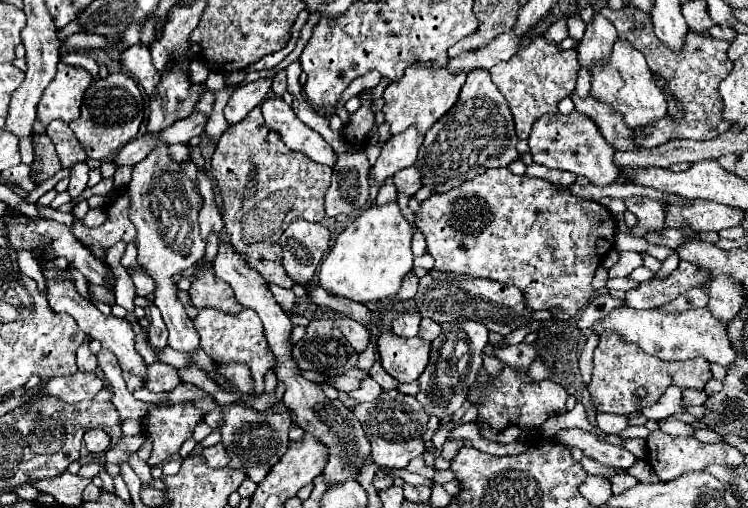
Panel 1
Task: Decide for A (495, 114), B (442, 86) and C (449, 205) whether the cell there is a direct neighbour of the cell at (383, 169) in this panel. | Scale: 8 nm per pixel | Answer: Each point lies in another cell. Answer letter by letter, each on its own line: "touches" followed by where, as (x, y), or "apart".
A: touches (418, 150)
B: touches (407, 128)
C: apart

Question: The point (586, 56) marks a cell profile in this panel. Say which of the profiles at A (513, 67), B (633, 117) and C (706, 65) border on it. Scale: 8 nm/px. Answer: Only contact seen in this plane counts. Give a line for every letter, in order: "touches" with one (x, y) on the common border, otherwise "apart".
A: touches (577, 58)
B: touches (606, 57)
C: touches (609, 20)

